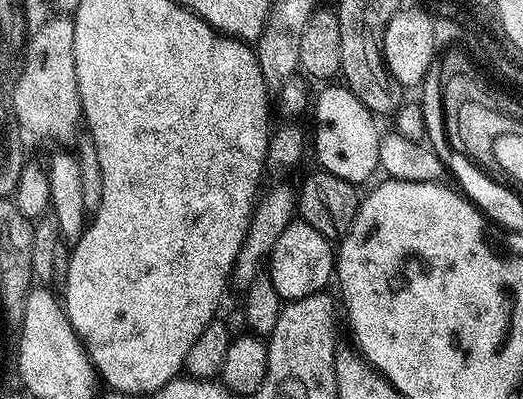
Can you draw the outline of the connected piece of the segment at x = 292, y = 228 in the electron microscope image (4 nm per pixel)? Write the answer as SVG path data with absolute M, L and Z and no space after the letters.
M301 220L290 222L277 236L277 244L273 244L269 259L269 273L273 280L273 288L277 288L277 296L287 302L319 291L326 291L332 285L335 272L336 247L332 239L321 236L317 228L305 224Z

